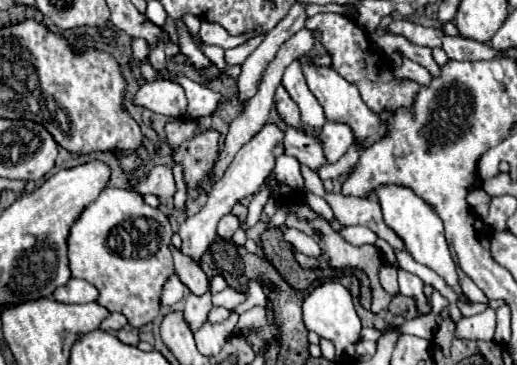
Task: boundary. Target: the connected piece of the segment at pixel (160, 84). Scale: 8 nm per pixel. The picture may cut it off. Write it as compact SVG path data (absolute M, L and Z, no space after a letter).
M156 79L152 83L144 83L136 93L134 101L154 113L162 113L168 117L184 117L186 115L186 95L184 89L170 79Z

